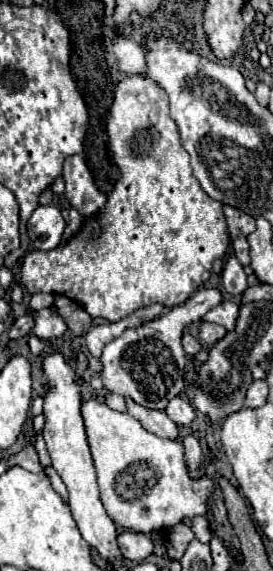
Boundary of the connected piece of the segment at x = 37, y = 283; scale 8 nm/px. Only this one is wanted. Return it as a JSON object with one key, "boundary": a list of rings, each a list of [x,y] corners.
{"boundary":[[[126,76],[118,82],[106,130],[110,152],[120,168],[120,178],[108,194],[108,202],[94,216],[84,218],[82,228],[58,248],[50,252],[28,252],[20,276],[30,294],[62,294],[80,304],[90,316],[118,322],[156,302],[166,306],[186,302],[190,294],[210,278],[212,262],[226,256],[230,236],[222,204],[212,200],[192,174],[190,156],[182,148],[176,124],[172,124],[168,114],[168,96],[164,96],[164,90],[152,78],[140,80],[140,76]]]}

